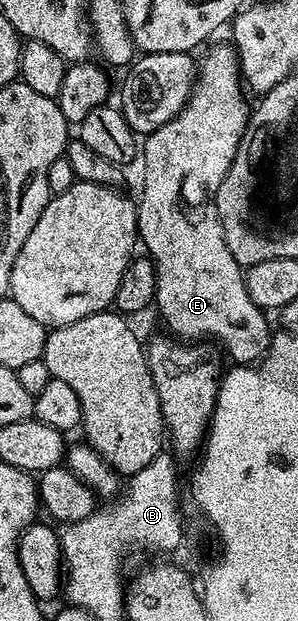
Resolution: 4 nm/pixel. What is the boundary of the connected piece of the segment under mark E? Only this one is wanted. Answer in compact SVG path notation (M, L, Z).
M228 43L225 44L211 49L205 57L200 57L193 92L189 95L189 101L185 103L183 110L179 110L179 114L175 118L171 118L171 122L159 126L159 130L150 132L144 137L143 160L145 156L145 181L141 184L141 200L138 199L136 201L137 234L143 248L145 244L146 249L144 248L144 251L155 266L155 274L157 275L155 309L157 308L162 322L165 323L164 331L172 334L181 342L216 342L218 345L221 343L229 351L229 356L233 359L233 362L241 366L249 366L254 362L260 361L265 353L268 352L271 343L271 331L269 332L269 324L265 321L266 313L259 306L255 306L255 302L251 302L251 298L247 294L245 273L242 265L235 262L231 250L227 250L227 242L223 238L223 226L219 222L219 214L217 213L217 191L227 174L227 170L231 166L231 162L235 158L235 150L239 150L239 142L243 138L245 128L249 125L249 117L251 115L251 104L245 101L247 92L243 87L241 65L237 62L237 49Z

